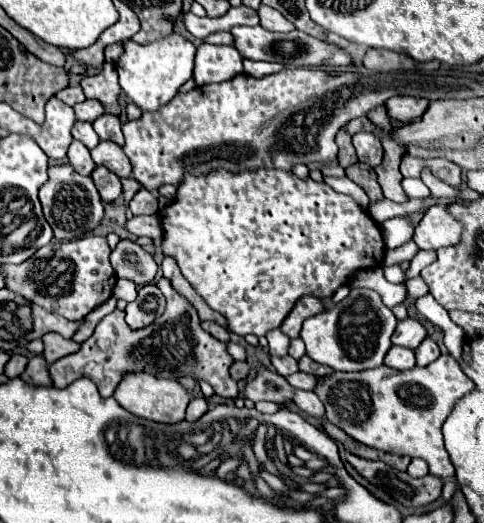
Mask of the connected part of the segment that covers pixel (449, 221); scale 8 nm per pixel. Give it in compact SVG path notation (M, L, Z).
M430 206L416 226L414 242L420 250L438 250L456 244L462 230L462 222L450 216L444 206Z

